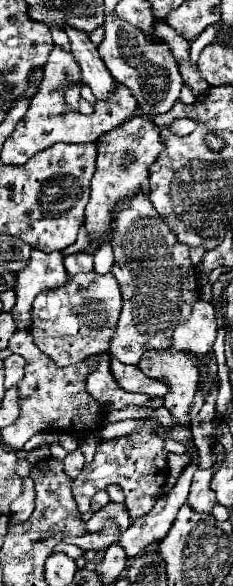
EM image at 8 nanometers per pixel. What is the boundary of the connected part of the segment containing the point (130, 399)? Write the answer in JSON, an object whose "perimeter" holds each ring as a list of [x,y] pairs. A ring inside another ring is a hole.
{"perimeter":[[[97,355],[97,357],[99,357],[99,367],[91,371],[87,377],[87,393],[99,405],[109,405],[113,409],[125,409],[131,405],[145,405],[151,399],[141,393],[127,393],[119,389],[111,377],[111,371],[107,369],[109,355]]]}

